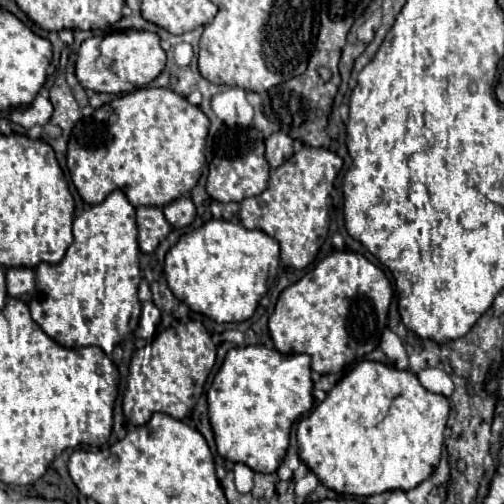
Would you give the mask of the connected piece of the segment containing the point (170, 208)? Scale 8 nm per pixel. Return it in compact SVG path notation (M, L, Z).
M179 197L173 203L163 207L167 221L171 223L171 227L181 229L191 225L191 221L195 219L195 205L191 201L191 197Z

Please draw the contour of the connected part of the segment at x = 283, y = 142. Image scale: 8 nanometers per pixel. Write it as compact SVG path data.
M281 131L273 133L267 141L265 141L265 157L269 161L271 167L277 167L281 163L285 163L291 155L293 155L293 139Z

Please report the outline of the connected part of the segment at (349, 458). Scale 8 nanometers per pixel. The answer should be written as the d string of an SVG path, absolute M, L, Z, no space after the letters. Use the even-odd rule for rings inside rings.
M361 361L327 393L327 399L321 401L315 411L299 421L299 455L307 467L317 473L319 481L337 493L367 497L393 489L409 491L425 481L441 459L449 409L449 399L427 391L415 373L379 361Z

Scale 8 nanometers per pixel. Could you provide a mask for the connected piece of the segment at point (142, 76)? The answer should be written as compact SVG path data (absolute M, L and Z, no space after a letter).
M117 31L107 35L95 35L81 43L77 53L75 73L85 89L97 93L131 93L153 81L165 67L165 51L161 49L161 39L151 31Z

